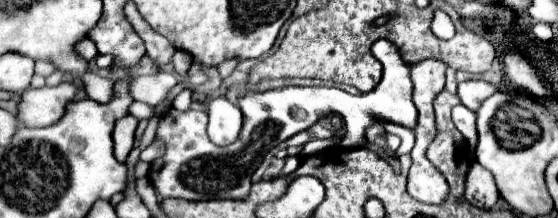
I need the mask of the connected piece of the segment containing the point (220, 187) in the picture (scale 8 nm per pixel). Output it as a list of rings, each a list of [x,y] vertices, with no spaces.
[[[378,40],[372,44],[372,54],[382,62],[384,66],[384,76],[382,82],[368,94],[348,94],[346,90],[340,88],[324,88],[324,86],[284,86],[278,90],[266,90],[266,92],[248,92],[242,94],[238,98],[238,106],[242,110],[244,116],[244,124],[240,130],[240,136],[234,144],[230,146],[216,146],[210,142],[208,134],[206,134],[206,124],[208,124],[208,114],[206,112],[196,112],[196,110],[186,110],[186,112],[178,112],[174,108],[170,108],[164,116],[160,116],[158,128],[156,128],[156,138],[164,142],[164,154],[154,160],[150,164],[150,174],[148,180],[152,182],[152,186],[156,188],[156,192],[160,192],[162,198],[186,198],[186,200],[240,200],[246,198],[250,192],[250,176],[252,172],[260,166],[264,154],[274,148],[276,144],[284,142],[286,138],[294,136],[298,132],[304,131],[316,123],[320,117],[330,114],[340,114],[346,122],[346,148],[356,148],[358,142],[364,140],[364,132],[370,124],[376,122],[376,118],[380,120],[388,120],[400,126],[408,126],[414,128],[416,126],[416,106],[412,99],[413,83],[410,77],[410,64],[406,64],[400,56],[400,50],[396,44],[392,44],[390,40]]]

